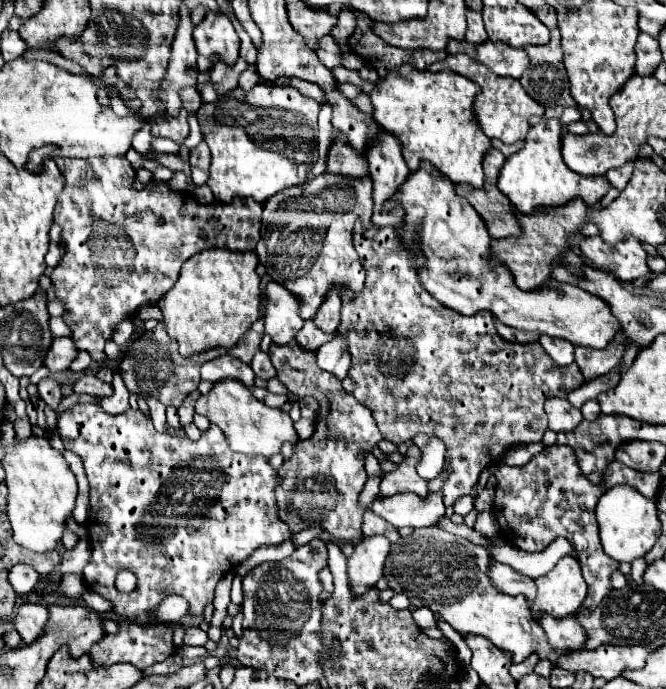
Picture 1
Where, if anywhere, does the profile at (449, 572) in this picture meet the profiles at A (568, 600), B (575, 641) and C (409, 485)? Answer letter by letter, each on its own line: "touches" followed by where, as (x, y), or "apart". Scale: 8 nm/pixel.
A: touches (531, 611)
B: touches (547, 637)
C: apart

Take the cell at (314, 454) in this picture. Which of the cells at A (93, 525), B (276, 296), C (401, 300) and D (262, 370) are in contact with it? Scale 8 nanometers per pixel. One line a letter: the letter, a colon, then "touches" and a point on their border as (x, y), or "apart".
A: touches (277, 507)
B: touches (284, 344)
C: touches (363, 406)
D: touches (273, 364)

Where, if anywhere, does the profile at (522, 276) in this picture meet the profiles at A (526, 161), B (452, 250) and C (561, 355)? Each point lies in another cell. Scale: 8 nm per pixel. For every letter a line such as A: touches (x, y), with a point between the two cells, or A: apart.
A: touches (556, 206)
B: touches (509, 271)
C: apart

